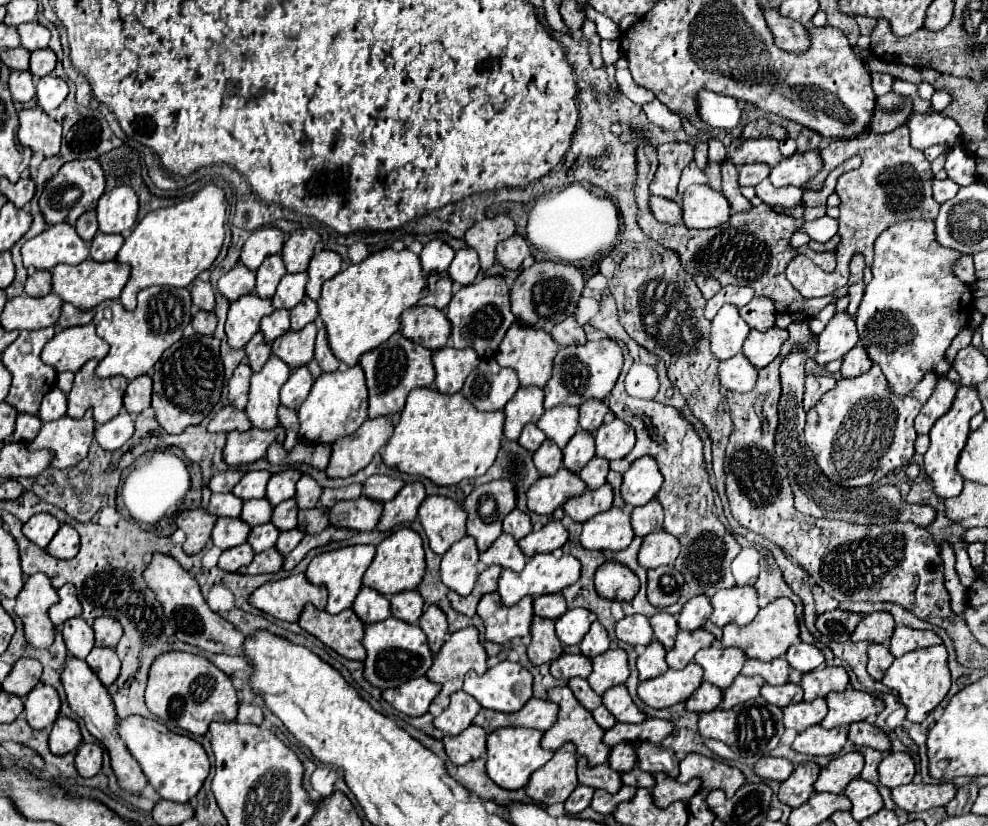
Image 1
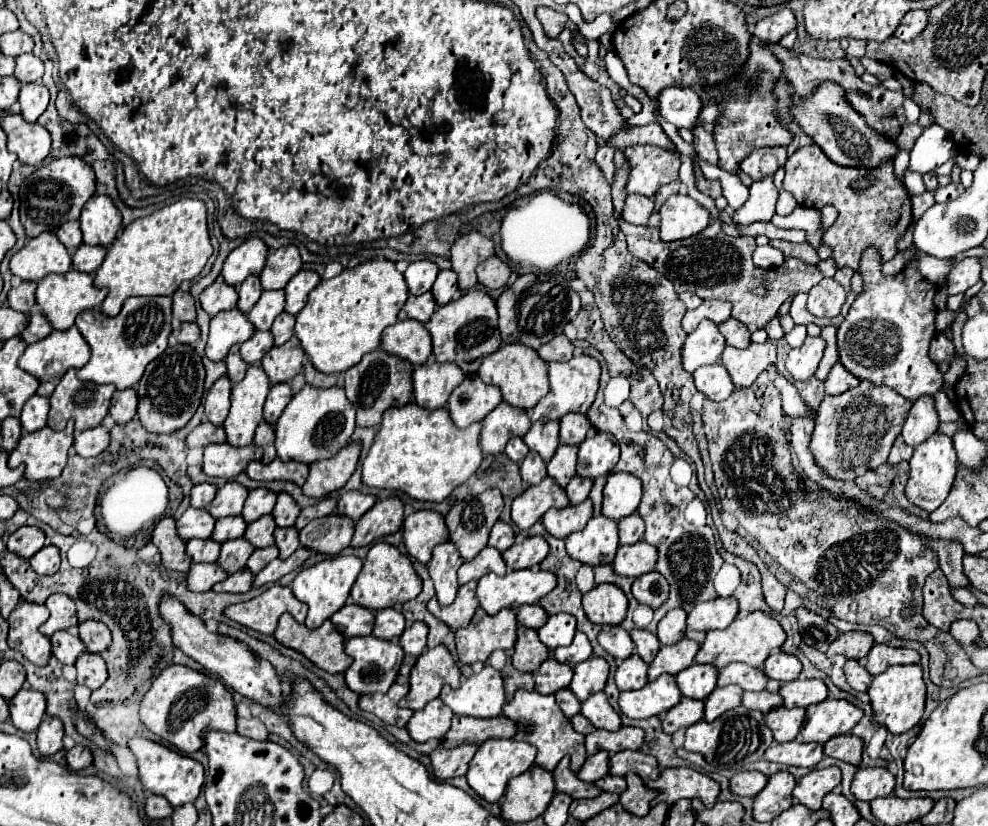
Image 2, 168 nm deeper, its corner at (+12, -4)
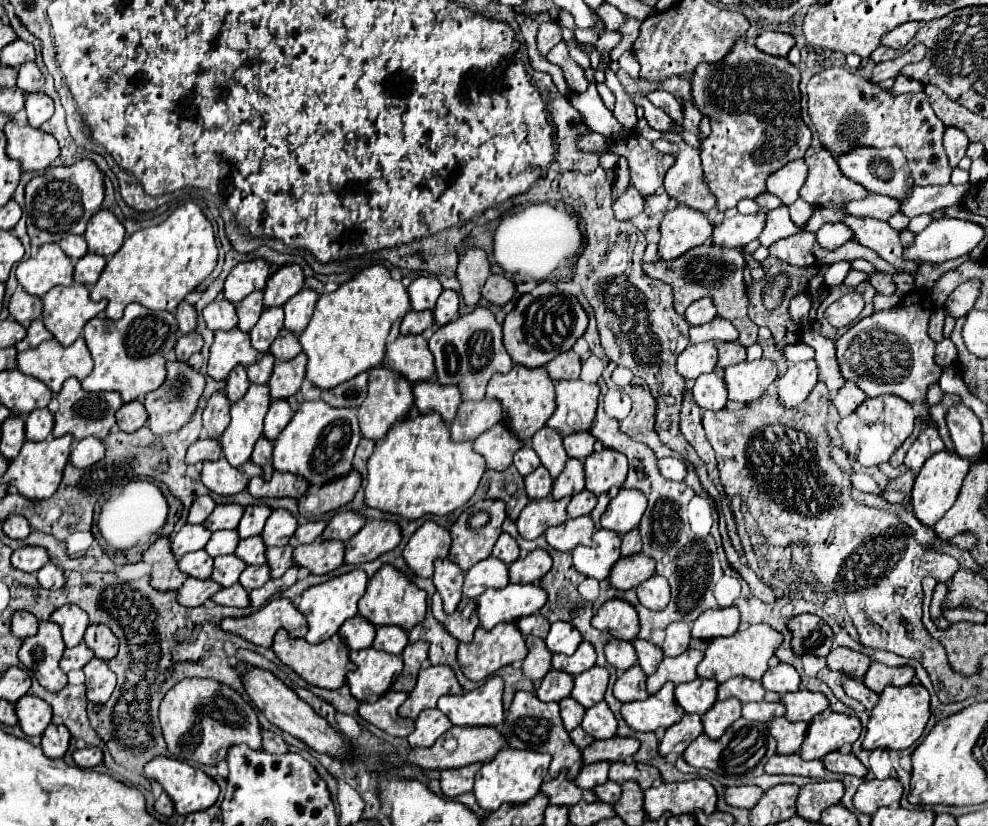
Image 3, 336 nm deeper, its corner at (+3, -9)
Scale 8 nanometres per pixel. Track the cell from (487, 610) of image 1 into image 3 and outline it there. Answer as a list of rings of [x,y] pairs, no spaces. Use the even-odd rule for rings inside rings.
[[[501,623],[501,625],[493,627],[491,631],[477,627],[475,639],[471,643],[459,643],[459,649],[457,649],[459,667],[461,667],[463,675],[471,681],[483,681],[489,675],[493,675],[495,671],[499,671],[501,667],[511,665],[513,661],[523,661],[525,655],[527,655],[525,639],[513,623]]]

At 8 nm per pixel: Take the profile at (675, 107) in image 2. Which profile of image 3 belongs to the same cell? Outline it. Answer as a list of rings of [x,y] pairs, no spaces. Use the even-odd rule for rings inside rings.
[[[651,91],[651,93],[647,93],[647,99],[649,99],[655,107],[663,109],[673,121],[681,123],[681,101],[679,101],[675,95],[671,95],[671,93],[667,93],[667,91]]]

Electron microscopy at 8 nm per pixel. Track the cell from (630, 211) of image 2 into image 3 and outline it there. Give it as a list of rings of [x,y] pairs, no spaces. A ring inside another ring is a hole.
[[[627,187],[625,193],[613,201],[613,213],[615,213],[615,219],[619,221],[627,221],[639,215],[641,211],[643,211],[643,197],[635,187]]]

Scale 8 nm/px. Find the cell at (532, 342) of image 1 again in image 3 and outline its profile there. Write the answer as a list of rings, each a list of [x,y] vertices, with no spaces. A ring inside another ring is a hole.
[[[515,365],[505,375],[499,375],[499,373],[493,375],[493,379],[487,385],[487,395],[485,397],[499,401],[503,411],[505,411],[505,403],[507,403],[507,415],[503,415],[503,421],[509,425],[509,429],[523,443],[527,443],[547,423],[547,419],[555,411],[555,389],[553,387],[555,385],[553,385],[549,373],[545,371],[545,367],[527,369],[527,367]]]

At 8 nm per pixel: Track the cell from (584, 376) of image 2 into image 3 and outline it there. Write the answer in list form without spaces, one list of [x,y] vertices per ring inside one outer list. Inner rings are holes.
[[[557,381],[555,383],[557,409],[549,417],[547,427],[555,429],[559,435],[571,435],[579,431],[589,431],[595,419],[599,387],[595,383]]]

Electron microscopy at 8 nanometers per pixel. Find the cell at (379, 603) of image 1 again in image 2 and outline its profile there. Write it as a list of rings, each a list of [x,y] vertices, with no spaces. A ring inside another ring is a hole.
[[[346,604],[330,620],[346,638],[368,636],[374,626],[374,614],[364,610],[364,606],[356,606],[356,604]]]

